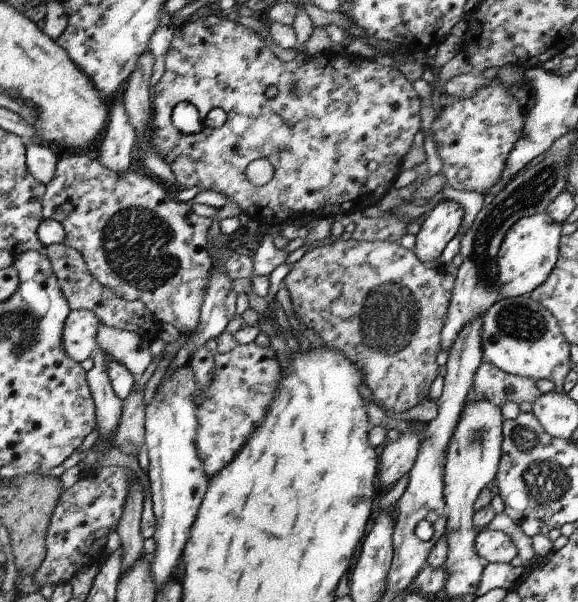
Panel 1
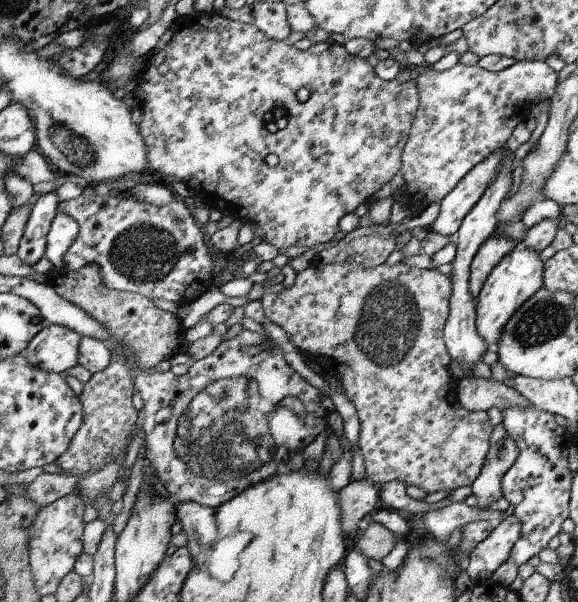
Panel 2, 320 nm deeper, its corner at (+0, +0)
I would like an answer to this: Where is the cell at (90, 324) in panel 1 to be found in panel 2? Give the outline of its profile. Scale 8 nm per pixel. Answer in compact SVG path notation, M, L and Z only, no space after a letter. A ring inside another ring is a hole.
M50 323L29 343L24 355L31 365L60 374L77 365L81 340L73 329Z

